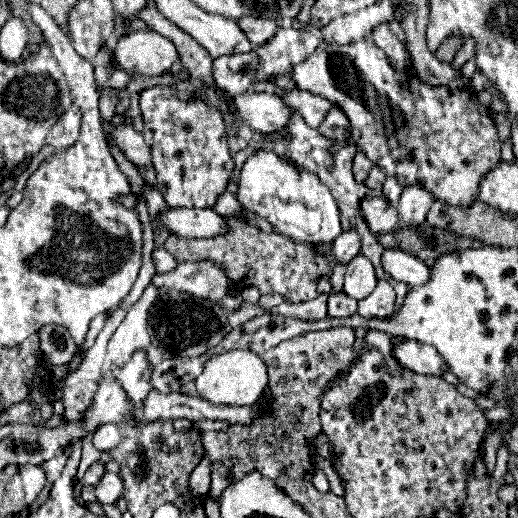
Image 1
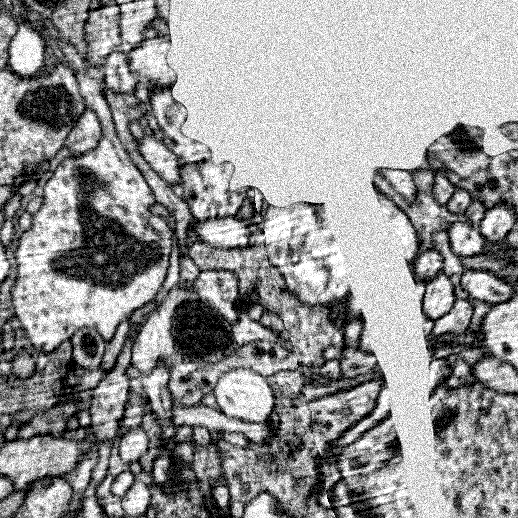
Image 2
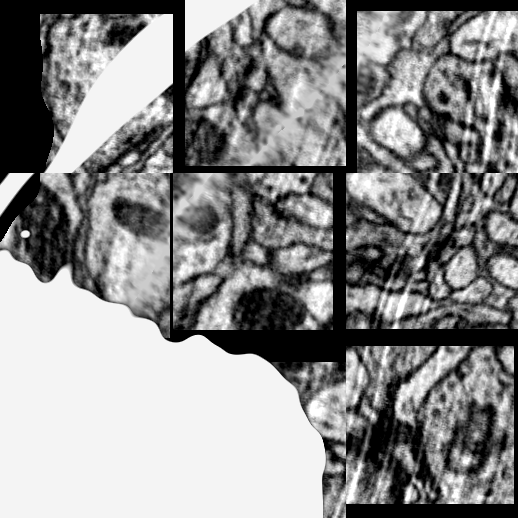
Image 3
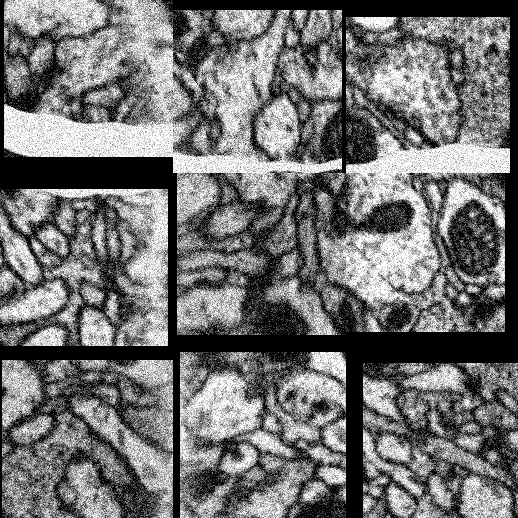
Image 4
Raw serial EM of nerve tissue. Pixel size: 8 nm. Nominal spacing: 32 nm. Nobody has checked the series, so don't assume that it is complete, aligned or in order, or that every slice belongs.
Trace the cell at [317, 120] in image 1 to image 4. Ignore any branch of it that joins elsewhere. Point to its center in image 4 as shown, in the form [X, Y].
[113, 95]

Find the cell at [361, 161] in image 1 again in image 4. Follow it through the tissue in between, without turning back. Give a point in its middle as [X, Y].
[65, 217]

